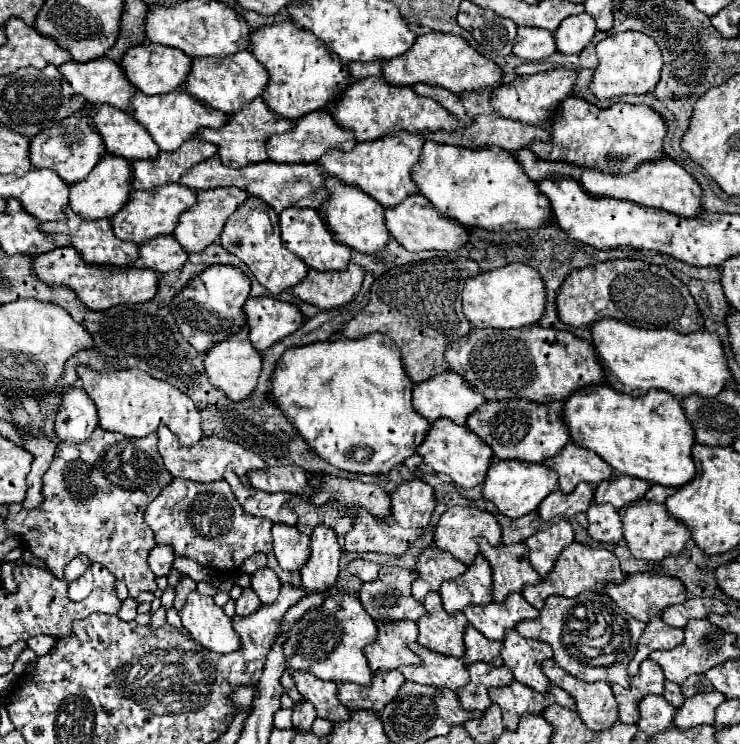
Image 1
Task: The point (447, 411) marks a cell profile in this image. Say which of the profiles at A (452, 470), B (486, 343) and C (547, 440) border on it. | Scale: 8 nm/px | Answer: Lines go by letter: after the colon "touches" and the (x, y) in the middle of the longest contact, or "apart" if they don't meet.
A: touches (448, 419)
B: touches (468, 383)
C: touches (472, 412)

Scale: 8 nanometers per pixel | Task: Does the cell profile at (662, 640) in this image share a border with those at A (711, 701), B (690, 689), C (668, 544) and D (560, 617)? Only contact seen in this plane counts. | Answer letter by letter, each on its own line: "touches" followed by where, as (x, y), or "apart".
A: apart
B: apart
C: apart
D: touches (634, 652)

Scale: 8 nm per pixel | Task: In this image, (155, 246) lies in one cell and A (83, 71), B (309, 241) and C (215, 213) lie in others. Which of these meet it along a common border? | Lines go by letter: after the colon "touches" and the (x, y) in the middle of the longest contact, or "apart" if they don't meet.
A: apart
B: apart
C: touches (179, 243)

